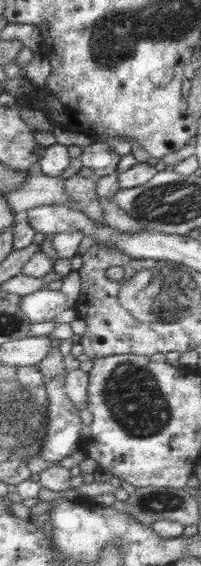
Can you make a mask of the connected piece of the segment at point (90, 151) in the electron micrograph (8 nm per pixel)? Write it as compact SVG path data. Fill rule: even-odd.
M93 141L88 146L83 147L82 151L81 162L83 166L88 167L95 173L95 179L111 175L119 167L121 155L115 152L106 141Z

